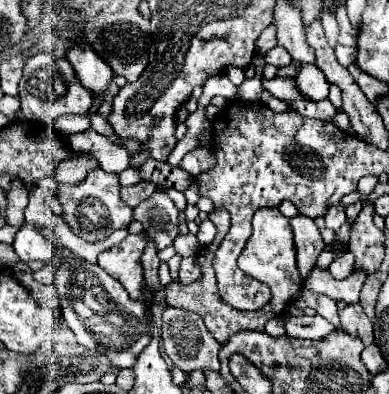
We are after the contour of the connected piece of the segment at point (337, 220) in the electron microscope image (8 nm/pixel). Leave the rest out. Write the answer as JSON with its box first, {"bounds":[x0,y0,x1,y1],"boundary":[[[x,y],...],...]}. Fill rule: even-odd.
{"bounds":[324,202,346,230],"boundary":[[[338,202],[338,204],[332,204],[324,216],[326,220],[326,226],[332,228],[332,230],[338,230],[344,222],[346,222],[346,212],[344,212],[344,206]]]}

